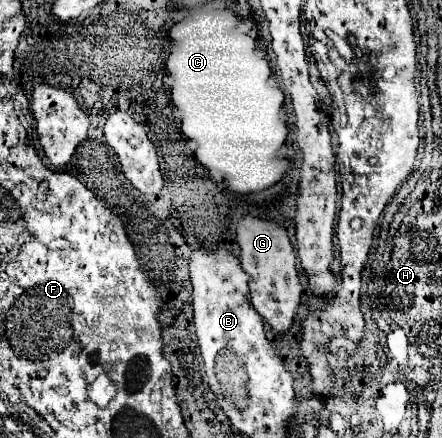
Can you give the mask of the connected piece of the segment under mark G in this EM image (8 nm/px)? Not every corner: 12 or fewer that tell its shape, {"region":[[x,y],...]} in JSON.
{"region":[[244,215],[236,227],[254,309],[292,327],[302,285],[284,225]]}

